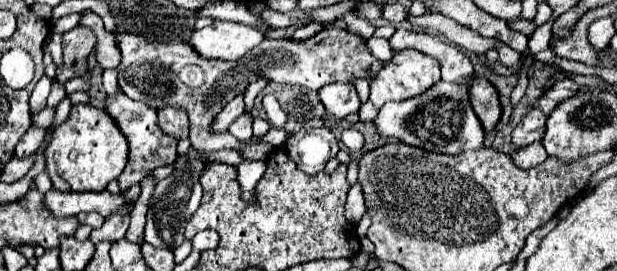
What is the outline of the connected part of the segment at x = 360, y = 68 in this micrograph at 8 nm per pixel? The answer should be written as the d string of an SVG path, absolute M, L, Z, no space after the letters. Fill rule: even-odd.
M322 29L318 35L306 39L306 41L286 41L286 39L272 39L266 37L258 47L254 47L246 57L240 57L238 61L208 61L202 59L194 49L186 43L176 41L148 41L144 35L134 33L116 33L116 43L122 55L118 71L118 87L126 97L132 97L134 101L142 101L154 109L162 107L184 107L190 117L190 143L194 149L200 151L220 151L220 149L234 149L242 153L244 159L266 159L270 149L274 149L270 143L242 143L242 141L230 141L232 137L222 137L218 133L210 133L210 123L218 115L218 111L224 109L224 105L236 97L236 93L242 93L252 81L260 77L268 77L276 83L290 83L300 85L308 89L320 89L328 83L352 83L358 77L372 77L382 69L382 61L374 59L370 49L366 47L366 41L350 33L346 29ZM196 67L200 69L202 77L196 77Z

